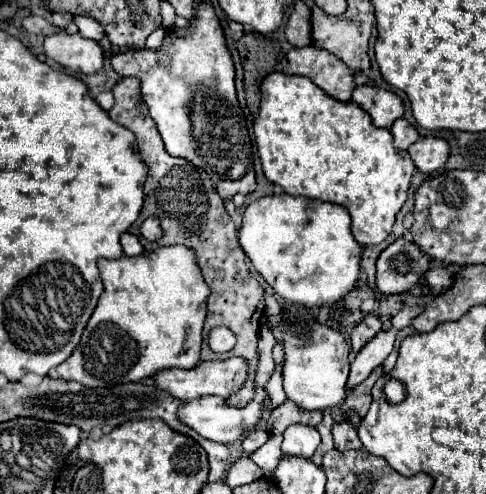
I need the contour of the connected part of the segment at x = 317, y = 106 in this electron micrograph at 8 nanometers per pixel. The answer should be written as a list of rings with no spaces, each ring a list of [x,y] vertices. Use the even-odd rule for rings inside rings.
[[[272,72],[262,82],[262,104],[254,122],[254,136],[264,176],[282,186],[286,194],[344,206],[352,218],[352,234],[362,246],[380,244],[392,232],[396,214],[408,198],[410,178],[416,166],[406,152],[400,154],[394,148],[392,134],[386,128],[376,128],[358,104],[336,104],[336,100],[328,100],[308,78]]]

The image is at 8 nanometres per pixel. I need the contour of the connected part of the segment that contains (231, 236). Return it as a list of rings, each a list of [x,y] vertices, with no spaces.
[[[122,78],[114,88],[114,100],[116,104],[112,106],[112,110],[108,112],[108,116],[118,122],[120,126],[128,128],[130,132],[134,132],[136,136],[136,142],[138,142],[138,152],[142,156],[142,160],[148,164],[148,178],[146,178],[146,184],[144,184],[144,204],[142,204],[142,210],[140,210],[140,216],[138,220],[142,222],[148,214],[152,216],[158,216],[160,218],[160,226],[164,230],[164,236],[156,242],[148,242],[144,240],[142,246],[146,250],[154,250],[154,248],[160,248],[160,246],[168,246],[168,244],[182,244],[182,246],[188,246],[190,250],[194,250],[196,254],[196,260],[198,260],[198,268],[202,272],[202,278],[204,282],[208,284],[210,288],[210,296],[206,300],[206,308],[208,308],[208,314],[206,314],[206,322],[204,322],[204,334],[206,334],[206,340],[208,340],[208,332],[210,328],[214,326],[226,326],[234,332],[236,336],[236,346],[226,352],[226,354],[214,354],[210,348],[208,348],[208,342],[202,342],[202,352],[200,352],[200,360],[214,360],[214,358],[230,358],[230,356],[240,356],[244,358],[246,362],[252,362],[254,364],[254,372],[256,372],[256,364],[258,364],[258,354],[256,354],[256,344],[258,344],[258,330],[260,330],[260,322],[262,322],[262,316],[264,316],[264,288],[260,286],[260,282],[250,274],[248,270],[248,264],[246,264],[246,256],[238,244],[238,236],[236,236],[236,226],[230,218],[230,214],[226,212],[224,204],[222,204],[222,198],[218,196],[218,192],[214,190],[212,186],[212,180],[206,172],[202,172],[200,168],[196,168],[194,164],[190,164],[188,160],[184,158],[174,158],[170,156],[166,150],[164,150],[164,144],[160,140],[160,134],[156,132],[156,124],[152,124],[152,118],[148,116],[148,110],[144,108],[144,102],[142,102],[142,96],[140,96],[140,82],[136,82],[134,78]]]

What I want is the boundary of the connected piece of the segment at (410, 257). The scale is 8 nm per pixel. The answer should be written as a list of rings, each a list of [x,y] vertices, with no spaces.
[[[398,238],[392,242],[376,262],[376,286],[382,294],[408,292],[430,268],[430,258],[414,244]]]

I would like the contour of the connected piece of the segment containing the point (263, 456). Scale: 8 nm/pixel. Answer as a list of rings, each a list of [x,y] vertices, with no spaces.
[[[276,434],[276,436],[270,436],[262,448],[250,454],[250,460],[254,460],[264,470],[266,478],[272,478],[272,468],[276,468],[276,462],[280,462],[280,454],[282,454],[280,444],[282,444],[282,436]]]

